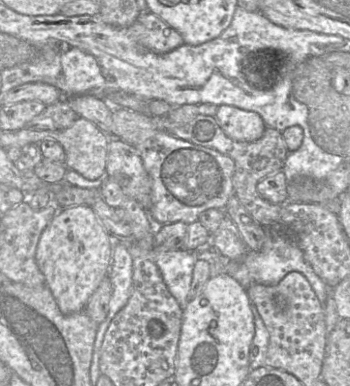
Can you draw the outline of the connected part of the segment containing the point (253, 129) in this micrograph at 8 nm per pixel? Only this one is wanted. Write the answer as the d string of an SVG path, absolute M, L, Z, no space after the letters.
M230 105L218 106L215 117L226 136L236 141L256 141L263 136L267 128L256 112Z

